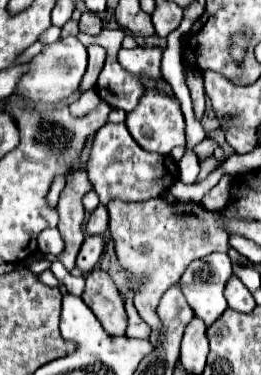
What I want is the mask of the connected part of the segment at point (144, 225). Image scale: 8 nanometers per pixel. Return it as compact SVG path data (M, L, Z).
M156 198L156 204L125 203L113 199L109 205L109 231L115 241L117 257L125 271L137 275L145 275L147 281L139 287L135 295L135 307L141 319L159 333L163 329L161 319L157 315L157 305L163 293L181 279L189 263L205 257L213 251L229 251L229 235L219 229L219 213L205 211L199 203L180 202L173 204Z

